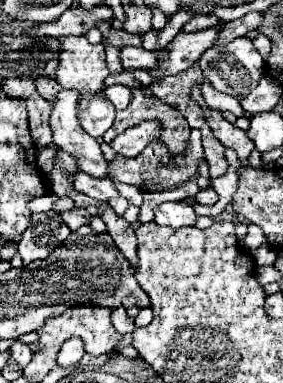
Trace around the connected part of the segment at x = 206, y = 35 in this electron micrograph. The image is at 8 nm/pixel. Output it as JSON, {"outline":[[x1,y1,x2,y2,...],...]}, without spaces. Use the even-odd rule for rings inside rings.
{"outline":[[221,21,217,27,209,27,197,33,183,33,177,35,175,41,169,47,169,57,165,61,159,59,159,69,151,71,155,77,175,75,179,71,189,69,211,45,215,45,215,39,219,39,219,31,225,27,225,21]]}

